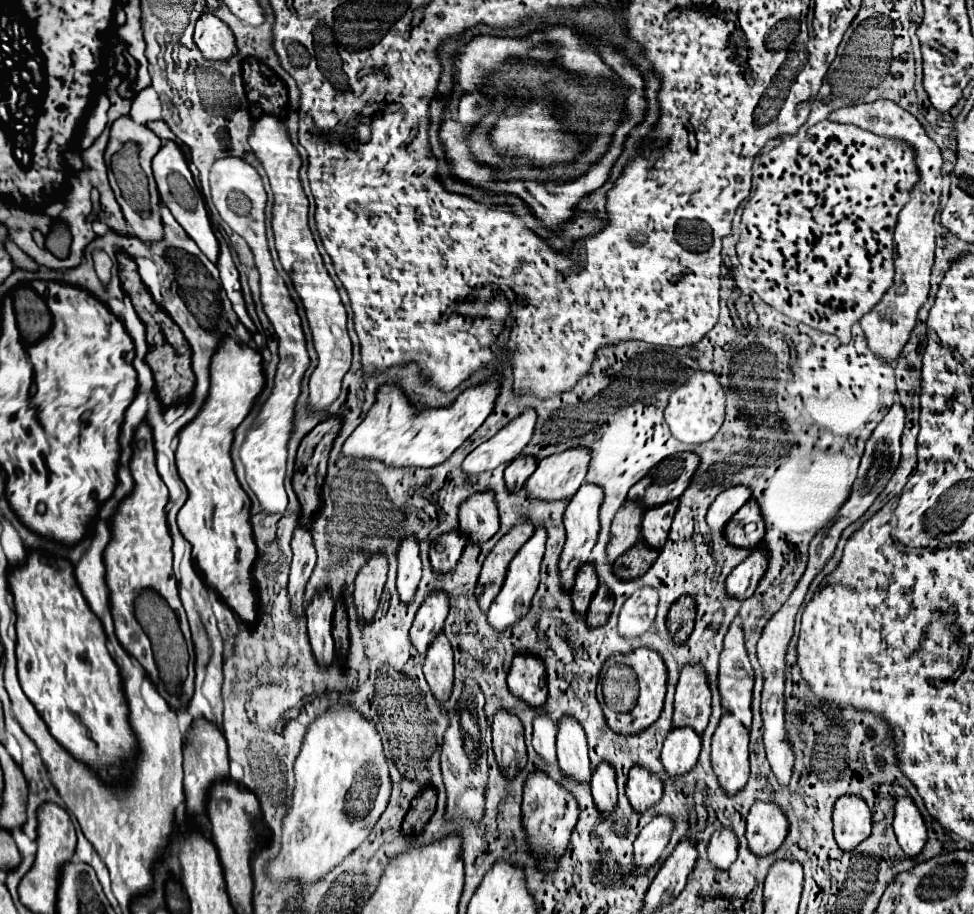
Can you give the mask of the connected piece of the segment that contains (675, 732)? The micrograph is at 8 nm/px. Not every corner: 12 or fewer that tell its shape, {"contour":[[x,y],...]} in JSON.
{"contour":[[690,726],[672,728],[662,764],[670,776],[686,774],[700,754]]}

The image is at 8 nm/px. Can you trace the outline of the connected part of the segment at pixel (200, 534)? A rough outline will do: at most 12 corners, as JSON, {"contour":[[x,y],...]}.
{"contour":[[228,338],[208,402],[182,428],[178,528],[212,588],[258,616],[250,498],[230,446],[262,356]]}

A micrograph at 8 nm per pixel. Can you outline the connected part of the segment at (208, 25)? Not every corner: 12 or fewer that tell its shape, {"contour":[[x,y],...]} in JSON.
{"contour":[[212,14],[198,18],[194,42],[210,60],[236,54],[232,30]]}

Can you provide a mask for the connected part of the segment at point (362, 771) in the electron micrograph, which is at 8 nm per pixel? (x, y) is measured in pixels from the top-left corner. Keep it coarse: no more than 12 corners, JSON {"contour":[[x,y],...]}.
{"contour":[[356,706],[310,722],[274,882],[362,844],[392,782]]}

